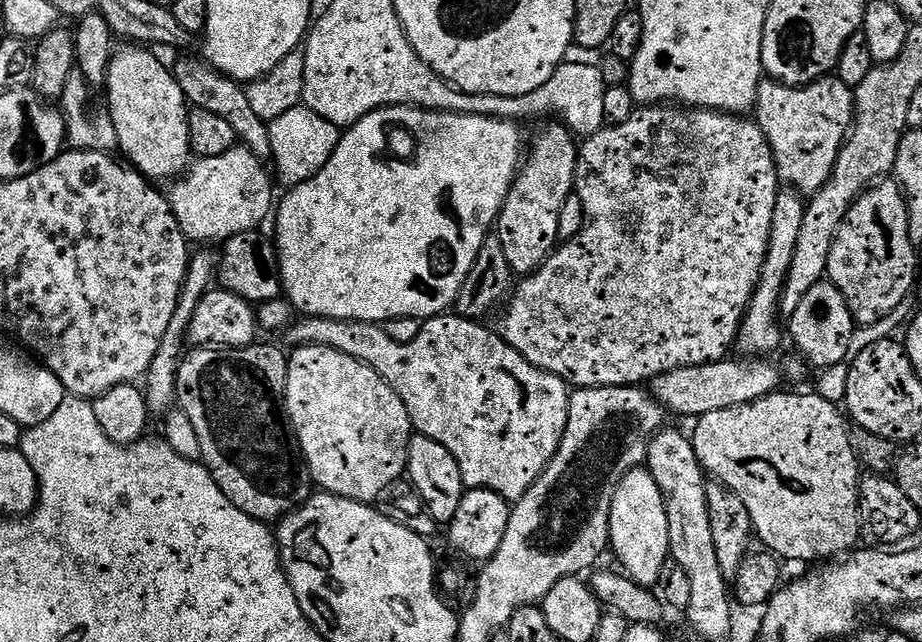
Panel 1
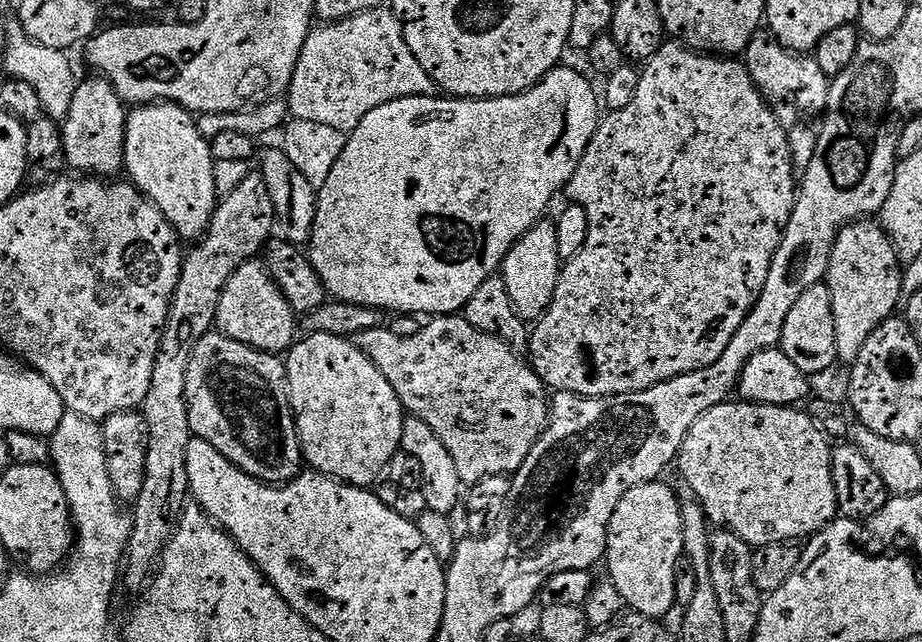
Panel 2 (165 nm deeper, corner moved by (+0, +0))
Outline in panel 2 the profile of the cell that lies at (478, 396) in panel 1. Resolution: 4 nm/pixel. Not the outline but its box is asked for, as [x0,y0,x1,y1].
[354,315,550,486]

